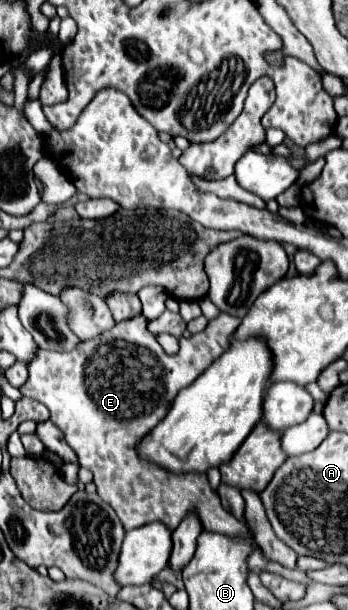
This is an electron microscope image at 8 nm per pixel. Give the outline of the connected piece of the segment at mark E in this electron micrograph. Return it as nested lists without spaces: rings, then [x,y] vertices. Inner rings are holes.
[[[222,312],[218,318],[210,320],[206,330],[180,338],[180,350],[168,356],[148,332],[148,320],[144,314],[136,314],[132,320],[122,320],[100,336],[80,342],[72,352],[48,352],[38,348],[36,356],[28,362],[28,380],[20,386],[20,392],[22,396],[42,402],[50,410],[50,420],[64,432],[68,446],[78,456],[78,464],[94,474],[98,496],[114,508],[126,530],[140,528],[154,520],[166,524],[168,530],[176,530],[180,520],[192,512],[198,516],[204,532],[250,540],[250,570],[268,570],[284,576],[286,580],[296,580],[310,586],[312,580],[306,572],[298,568],[280,568],[280,564],[268,560],[268,556],[260,552],[246,524],[222,508],[220,498],[210,490],[206,476],[168,474],[154,464],[140,462],[134,450],[142,436],[146,436],[168,414],[176,394],[190,386],[216,358],[228,350],[238,324],[240,320],[236,316]]]

